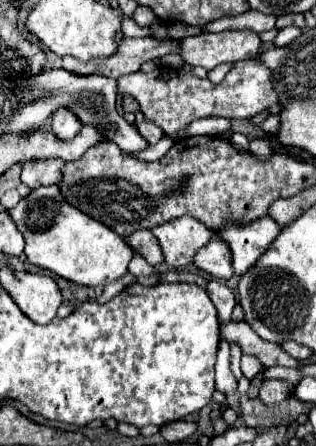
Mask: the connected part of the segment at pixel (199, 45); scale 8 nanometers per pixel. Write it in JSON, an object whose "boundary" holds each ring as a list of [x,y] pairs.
{"boundary":[[[227,30],[221,34],[199,34],[181,40],[181,58],[189,66],[213,70],[223,62],[257,58],[261,40],[251,30]]]}

